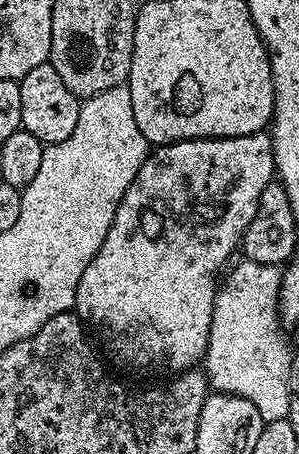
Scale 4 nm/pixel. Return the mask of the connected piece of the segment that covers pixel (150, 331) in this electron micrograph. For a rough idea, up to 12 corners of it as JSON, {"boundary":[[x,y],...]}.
{"boundary":[[266,132],[148,152],[77,283],[113,364],[206,358]]}

